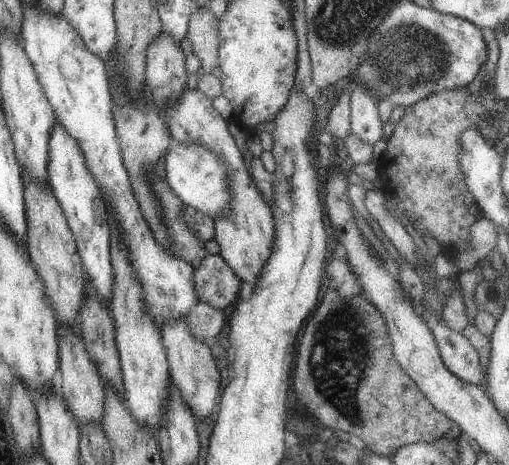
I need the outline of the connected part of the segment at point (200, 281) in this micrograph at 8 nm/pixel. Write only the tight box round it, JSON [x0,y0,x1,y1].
[195,255,242,309]

